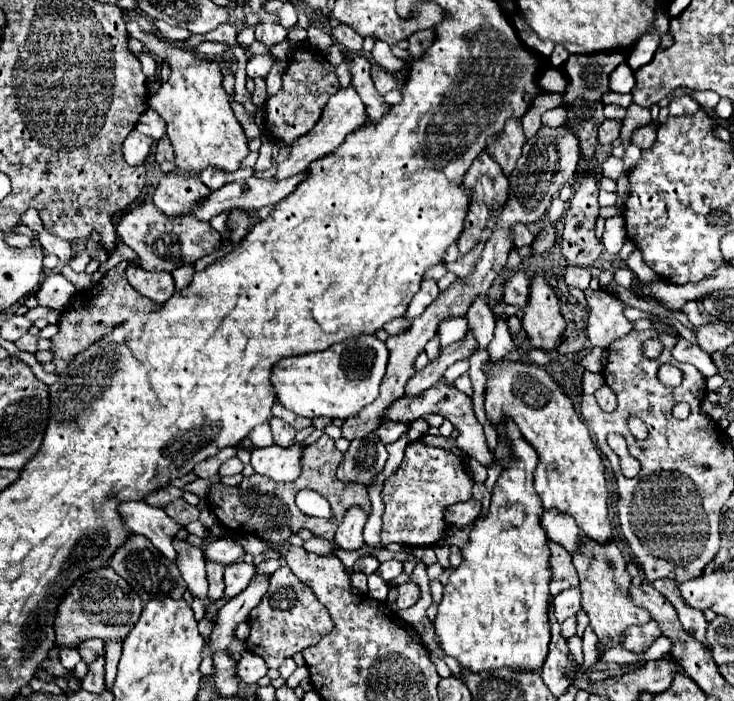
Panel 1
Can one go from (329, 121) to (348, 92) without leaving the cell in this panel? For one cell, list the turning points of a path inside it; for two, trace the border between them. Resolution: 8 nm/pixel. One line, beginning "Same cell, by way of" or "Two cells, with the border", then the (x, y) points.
Same cell, by way of (335, 104)

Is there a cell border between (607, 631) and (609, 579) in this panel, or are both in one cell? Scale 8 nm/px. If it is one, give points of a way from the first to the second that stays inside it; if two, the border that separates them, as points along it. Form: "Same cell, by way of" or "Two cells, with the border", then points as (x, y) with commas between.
Same cell, by way of (608, 605)

